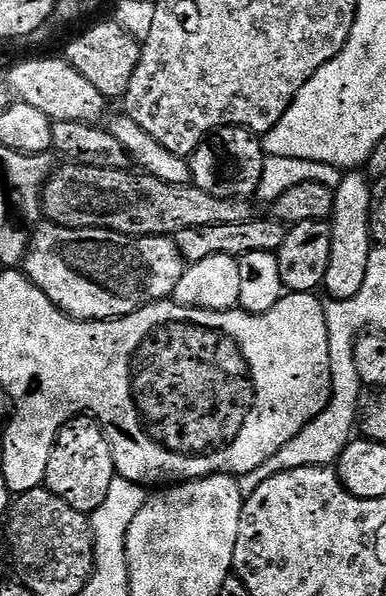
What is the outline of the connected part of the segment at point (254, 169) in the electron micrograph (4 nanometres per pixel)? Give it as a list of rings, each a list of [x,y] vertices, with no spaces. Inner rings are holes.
[[[217,128],[202,140],[188,157],[189,175],[194,188],[224,200],[249,200],[256,197],[266,160],[261,141],[247,128]]]

